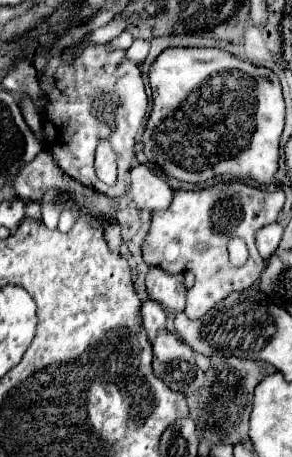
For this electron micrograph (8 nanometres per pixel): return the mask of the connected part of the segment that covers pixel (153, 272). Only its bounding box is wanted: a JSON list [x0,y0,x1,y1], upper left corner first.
[145,266,185,312]

